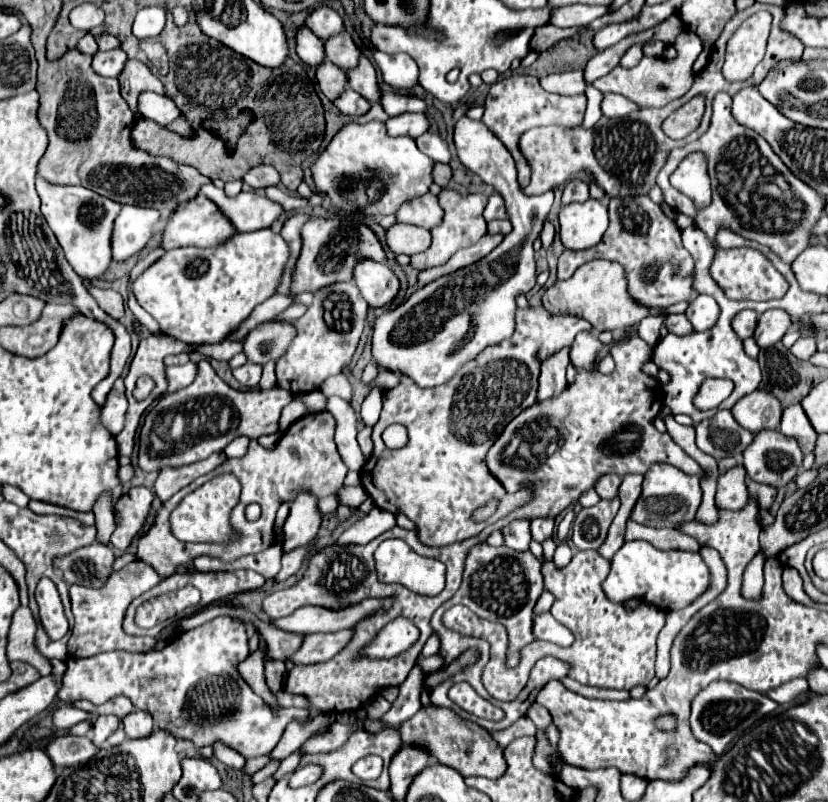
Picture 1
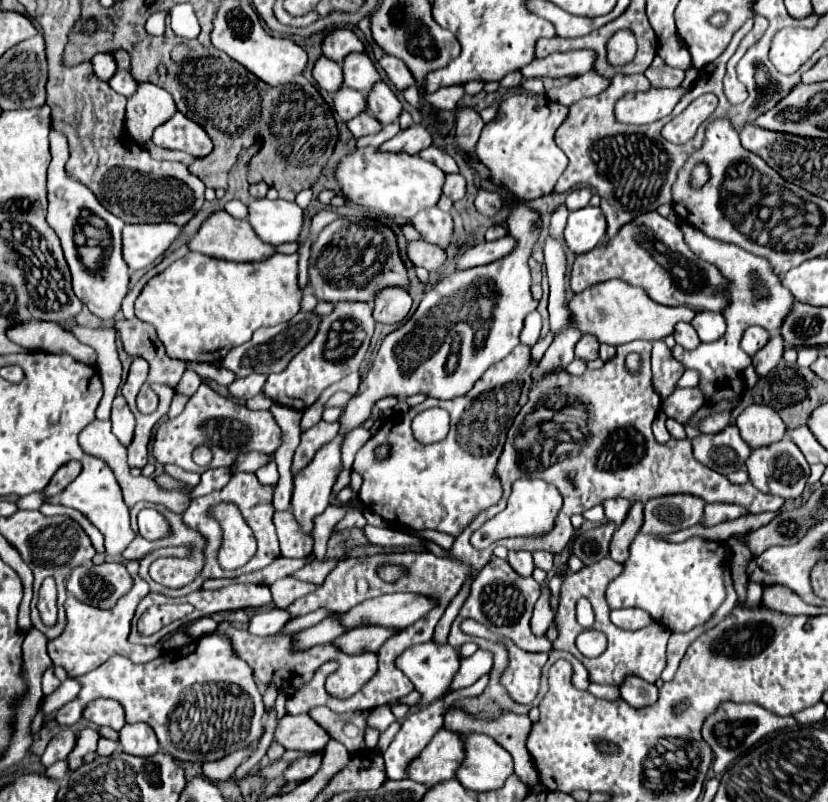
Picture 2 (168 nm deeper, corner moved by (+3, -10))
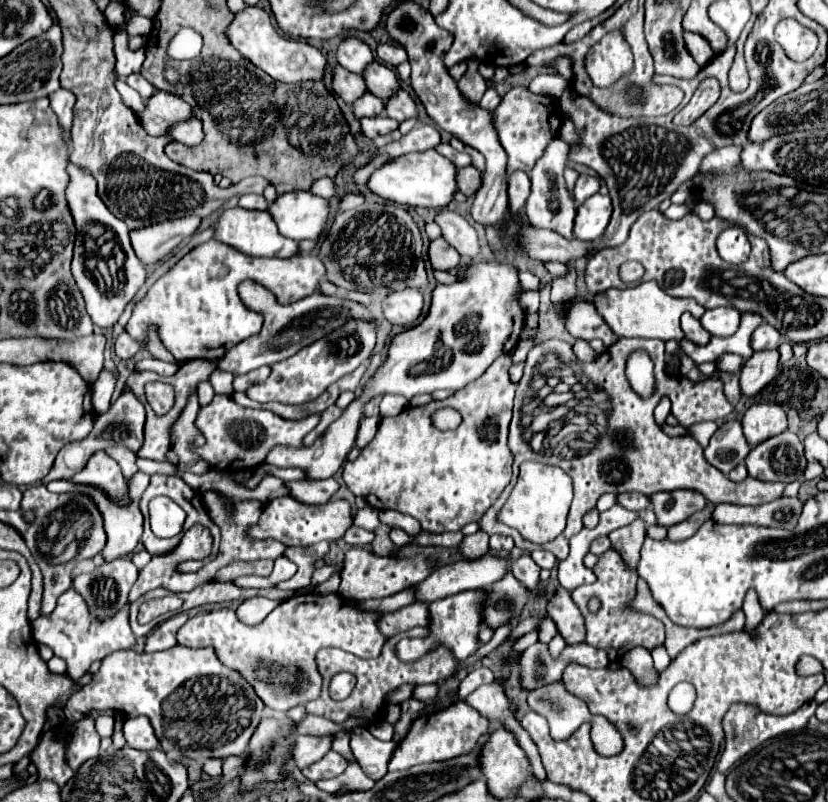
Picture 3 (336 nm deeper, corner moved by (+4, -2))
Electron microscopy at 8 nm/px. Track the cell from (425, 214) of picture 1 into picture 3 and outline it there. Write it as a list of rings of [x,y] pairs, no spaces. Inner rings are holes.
[[[442,209],[436,217],[436,223],[442,227],[444,239],[456,247],[456,251],[462,257],[474,259],[480,255],[480,243],[478,243],[478,235],[476,229],[456,211],[450,209]]]

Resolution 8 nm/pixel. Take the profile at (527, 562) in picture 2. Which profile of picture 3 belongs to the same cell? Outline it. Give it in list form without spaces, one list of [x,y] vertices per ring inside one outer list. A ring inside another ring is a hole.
[[[520,555],[520,557],[514,559],[510,565],[512,565],[514,577],[516,577],[528,591],[532,591],[532,589],[540,583],[540,567],[532,561],[530,555]]]

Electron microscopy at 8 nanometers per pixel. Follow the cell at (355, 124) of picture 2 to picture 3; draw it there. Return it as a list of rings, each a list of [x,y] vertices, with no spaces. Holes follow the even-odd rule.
[[[364,117],[364,119],[360,119],[360,123],[362,123],[364,135],[370,137],[370,139],[374,139],[374,137],[378,137],[378,135],[392,133],[392,131],[398,129],[398,121],[394,121],[394,119],[390,119],[390,117],[372,117],[372,119]]]

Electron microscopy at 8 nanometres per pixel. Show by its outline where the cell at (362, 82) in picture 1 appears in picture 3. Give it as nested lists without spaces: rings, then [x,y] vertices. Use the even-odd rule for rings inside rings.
[[[402,89],[392,99],[388,99],[388,103],[386,103],[386,115],[390,119],[396,119],[398,123],[402,123],[406,119],[418,119],[418,109],[416,109],[416,103],[410,97],[410,93],[406,93]]]

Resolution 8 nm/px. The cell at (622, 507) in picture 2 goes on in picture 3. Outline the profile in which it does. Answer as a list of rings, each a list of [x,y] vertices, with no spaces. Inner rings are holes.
[[[620,493],[618,495],[618,503],[626,509],[632,509],[632,511],[640,511],[640,509],[646,509],[650,507],[650,497],[642,495],[642,493]]]

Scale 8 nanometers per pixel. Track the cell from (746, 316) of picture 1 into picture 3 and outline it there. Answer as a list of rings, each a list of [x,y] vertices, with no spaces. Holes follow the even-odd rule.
[[[762,323],[754,335],[752,335],[752,349],[754,351],[766,351],[766,349],[778,349],[782,341],[780,331],[770,327],[768,323]]]

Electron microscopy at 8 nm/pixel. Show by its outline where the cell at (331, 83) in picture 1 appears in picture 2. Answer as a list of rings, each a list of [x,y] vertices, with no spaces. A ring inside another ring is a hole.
[[[339,87],[339,91],[333,93],[333,105],[335,105],[337,115],[343,121],[353,119],[357,113],[367,109],[365,95],[361,91],[355,91],[355,89],[349,89],[349,87]]]

